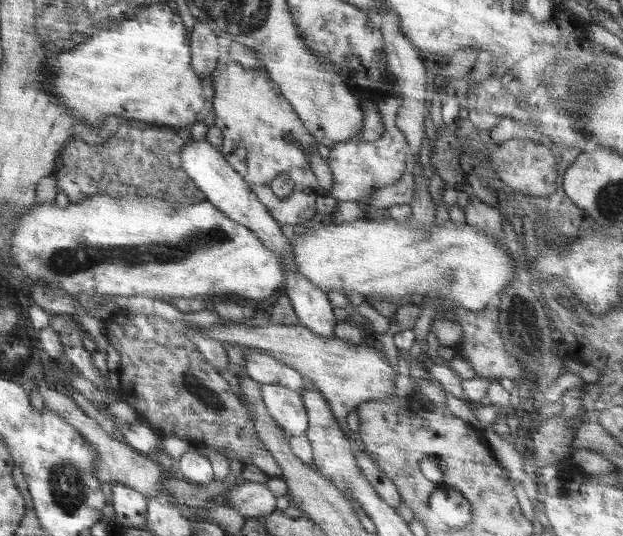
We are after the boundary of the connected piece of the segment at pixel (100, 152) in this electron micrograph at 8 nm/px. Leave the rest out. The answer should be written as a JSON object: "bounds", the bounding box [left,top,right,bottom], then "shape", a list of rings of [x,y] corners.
{"bounds":[53,120,206,206],"shape":[[[125,120],[105,144],[91,146],[84,139],[73,138],[63,149],[63,168],[57,169],[53,176],[58,180],[58,191],[63,191],[70,203],[87,200],[95,194],[109,194],[113,198],[155,196],[171,204],[189,206],[206,201],[206,195],[182,169],[181,152],[185,145],[185,139],[175,131],[133,127]]]}

